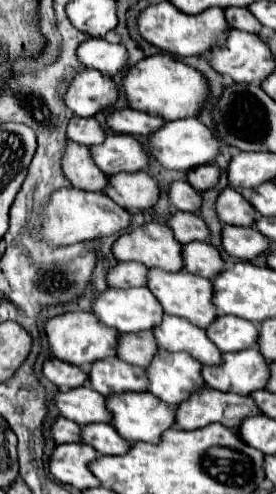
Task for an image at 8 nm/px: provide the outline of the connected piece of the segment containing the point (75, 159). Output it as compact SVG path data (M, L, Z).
M71 140L67 142L65 152L61 156L61 170L75 188L101 192L107 184L105 174L91 160L89 148Z

